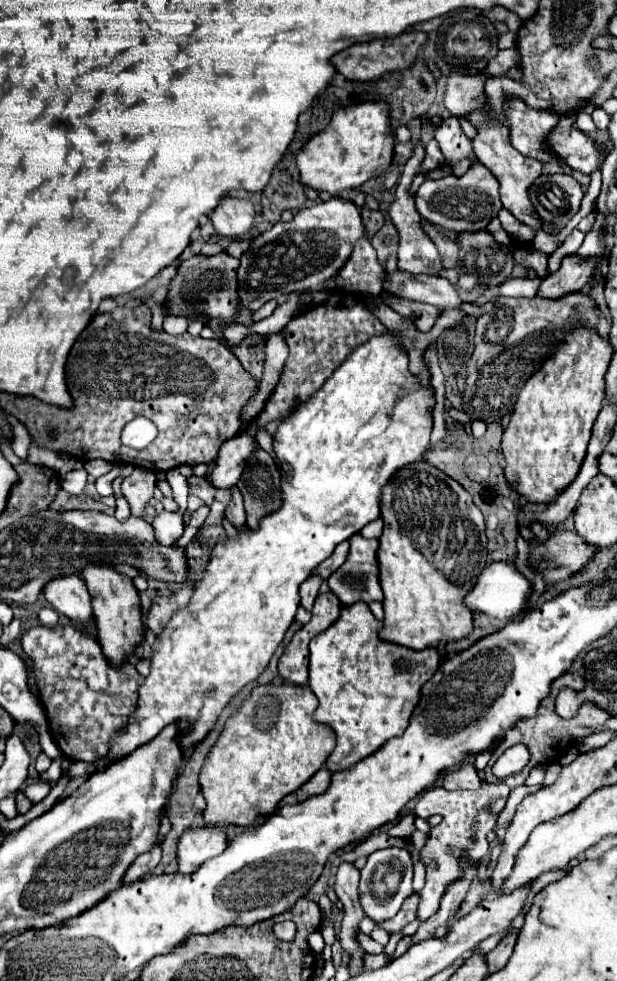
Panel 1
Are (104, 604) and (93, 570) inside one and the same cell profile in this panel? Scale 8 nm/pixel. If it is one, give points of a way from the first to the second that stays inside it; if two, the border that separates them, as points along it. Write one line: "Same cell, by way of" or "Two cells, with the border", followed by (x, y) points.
Same cell, by way of (108, 602)

